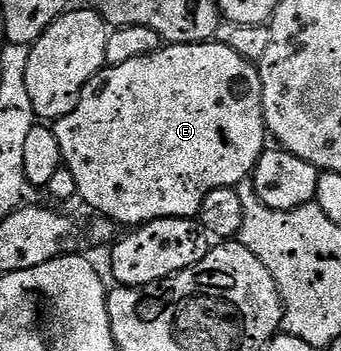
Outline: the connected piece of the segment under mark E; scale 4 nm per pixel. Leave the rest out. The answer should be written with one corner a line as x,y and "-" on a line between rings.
208,42
206,44
167,44
159,49
159,51
149,54
145,58
133,58
133,62
121,62
114,66
104,67
103,71
98,72
85,86
85,90
81,94
81,102
77,106
77,110
73,110
73,114
69,114
65,118
54,121
53,127
57,134
57,142
61,146
61,154
63,155
63,167
69,170
69,174
73,174
73,178
77,178
77,190
79,191
78,199
84,200
89,207
95,211
100,217
108,220
114,220
116,225
131,224
127,226
142,226
148,224
150,220
164,220
172,216
173,218
188,218
198,217
201,206
205,202
205,198
213,190
218,188
235,188
242,185
243,180
252,175
255,171
255,164
259,161
259,156
265,151
263,144
263,136
265,137
265,125
263,123
263,91
261,90
261,78
259,77
258,67
252,61
241,58
241,54
233,54
233,50
229,50
229,46
218,42

